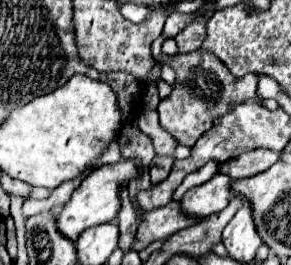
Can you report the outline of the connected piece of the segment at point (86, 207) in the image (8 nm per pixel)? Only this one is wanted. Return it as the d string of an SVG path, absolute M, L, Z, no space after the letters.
M121 158L115 164L103 164L91 170L91 174L83 178L81 186L73 192L71 200L63 206L63 210L57 216L57 228L61 228L61 234L75 242L83 230L115 220L121 210L121 196L119 196L121 188L139 176L141 176L141 168L135 158Z

